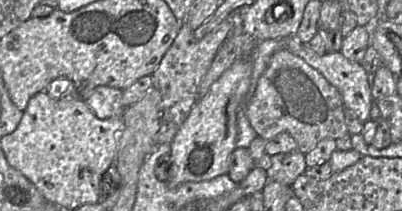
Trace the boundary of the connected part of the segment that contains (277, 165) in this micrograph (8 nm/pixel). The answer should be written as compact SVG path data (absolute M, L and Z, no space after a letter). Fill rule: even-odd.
M295 150L278 153L265 159L268 180L291 186L295 179L305 172L305 154Z

